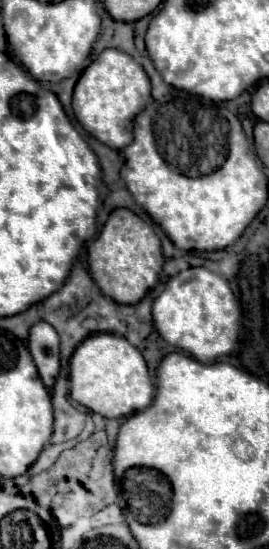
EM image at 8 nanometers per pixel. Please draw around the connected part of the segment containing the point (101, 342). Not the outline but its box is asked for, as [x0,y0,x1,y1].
[70,334,154,418]

